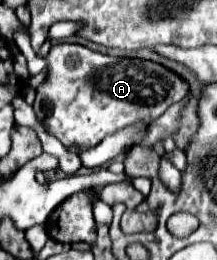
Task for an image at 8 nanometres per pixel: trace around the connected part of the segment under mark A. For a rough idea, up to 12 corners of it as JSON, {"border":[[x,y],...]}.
{"border":[[53,45],[35,115],[81,153],[189,91],[159,63]]}

